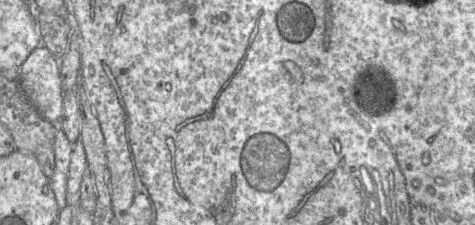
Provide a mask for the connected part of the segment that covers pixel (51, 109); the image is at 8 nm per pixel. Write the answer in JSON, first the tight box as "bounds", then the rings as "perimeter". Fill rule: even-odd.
{"bounds":[18,45,64,124],"perimeter":[[[40,45],[24,61],[18,76],[28,99],[40,115],[53,124],[58,124],[63,114],[64,91],[59,60],[44,45]]]}

